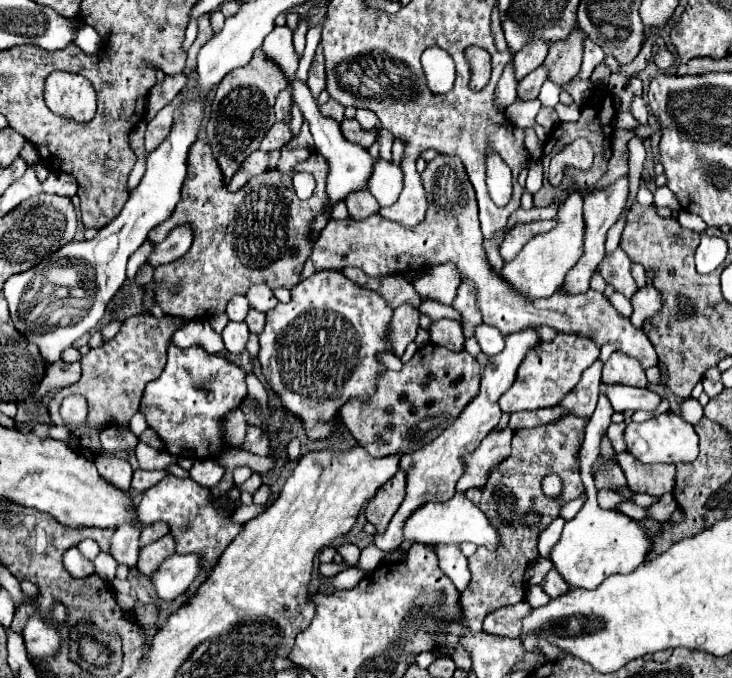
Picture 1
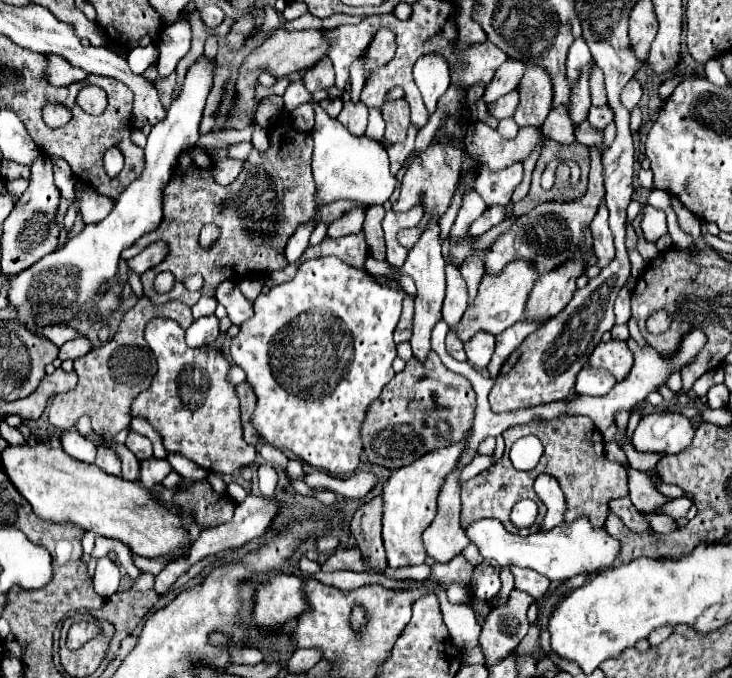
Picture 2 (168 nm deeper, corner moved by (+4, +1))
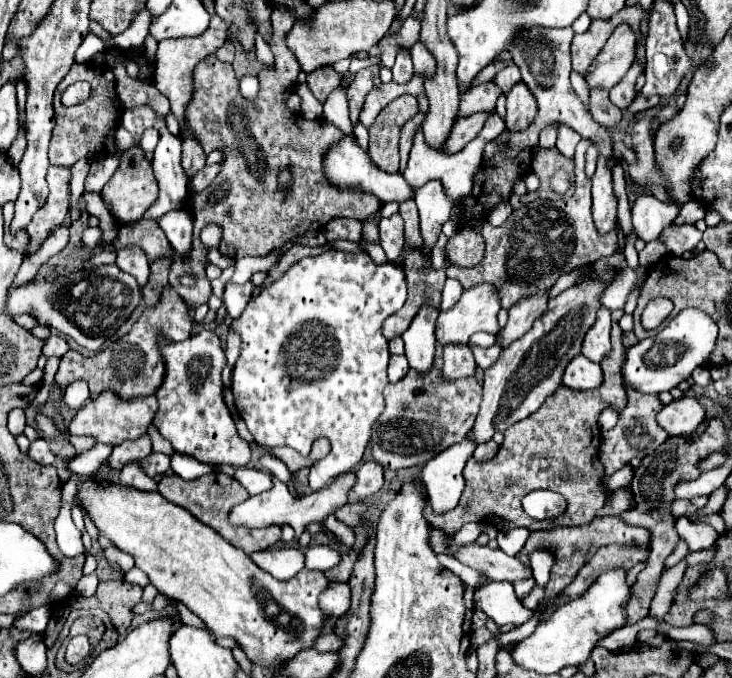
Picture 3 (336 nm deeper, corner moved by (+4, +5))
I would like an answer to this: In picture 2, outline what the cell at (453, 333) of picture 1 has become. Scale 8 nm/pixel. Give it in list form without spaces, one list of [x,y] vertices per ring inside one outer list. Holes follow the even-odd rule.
[[[448,333],[448,337],[446,337],[446,351],[448,351],[456,361],[466,361],[464,343],[460,343],[452,333]]]

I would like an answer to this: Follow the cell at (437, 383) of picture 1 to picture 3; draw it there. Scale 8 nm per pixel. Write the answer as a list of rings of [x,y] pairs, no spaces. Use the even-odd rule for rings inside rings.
[[[432,367],[424,375],[416,375],[416,371],[408,371],[406,377],[402,377],[396,383],[388,383],[384,389],[384,401],[386,407],[372,425],[372,437],[370,437],[370,449],[376,463],[380,463],[384,469],[402,469],[402,467],[424,467],[432,457],[436,457],[440,451],[448,449],[454,443],[460,443],[466,433],[472,431],[472,423],[476,421],[478,409],[482,399],[482,387],[476,377],[468,379],[456,379],[456,383],[448,383],[444,379],[442,371]]]

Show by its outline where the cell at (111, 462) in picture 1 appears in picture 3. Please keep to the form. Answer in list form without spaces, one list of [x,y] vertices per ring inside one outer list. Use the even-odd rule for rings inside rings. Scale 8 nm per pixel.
[[[144,435],[136,441],[124,441],[124,443],[116,445],[108,457],[108,465],[112,467],[112,471],[120,471],[120,467],[140,461],[150,453],[152,453],[152,445],[150,445],[148,435]]]

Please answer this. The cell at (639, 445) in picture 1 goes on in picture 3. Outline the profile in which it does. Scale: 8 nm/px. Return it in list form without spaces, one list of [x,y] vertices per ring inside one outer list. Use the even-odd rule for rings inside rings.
[[[694,397],[674,399],[672,403],[664,405],[662,411],[656,415],[658,425],[664,431],[668,431],[668,437],[684,437],[694,433],[702,419],[704,419],[704,409]]]

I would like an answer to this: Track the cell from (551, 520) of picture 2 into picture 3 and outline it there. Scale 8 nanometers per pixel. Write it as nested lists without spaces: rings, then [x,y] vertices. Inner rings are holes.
[[[526,527],[514,529],[514,531],[502,531],[502,533],[498,533],[498,547],[504,549],[508,555],[518,555],[530,535],[532,535],[532,531]]]

